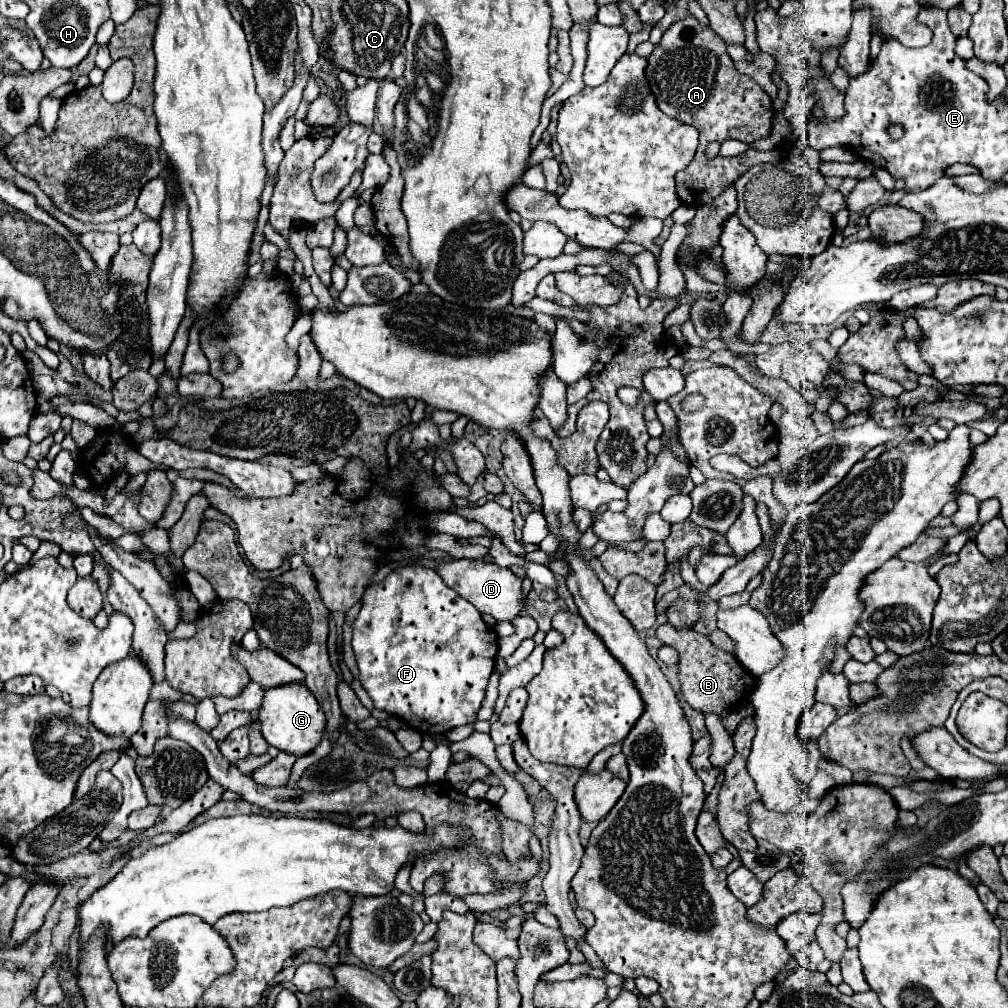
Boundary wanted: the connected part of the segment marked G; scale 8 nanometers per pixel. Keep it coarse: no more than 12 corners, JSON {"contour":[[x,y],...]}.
{"contour":[[303,682],[265,690],[265,740],[303,756],[323,738],[325,714]]}

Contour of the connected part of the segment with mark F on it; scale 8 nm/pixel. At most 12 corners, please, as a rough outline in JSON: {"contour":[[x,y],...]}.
{"contour":[[433,568],[365,590],[351,644],[375,708],[475,720],[495,630]]}

